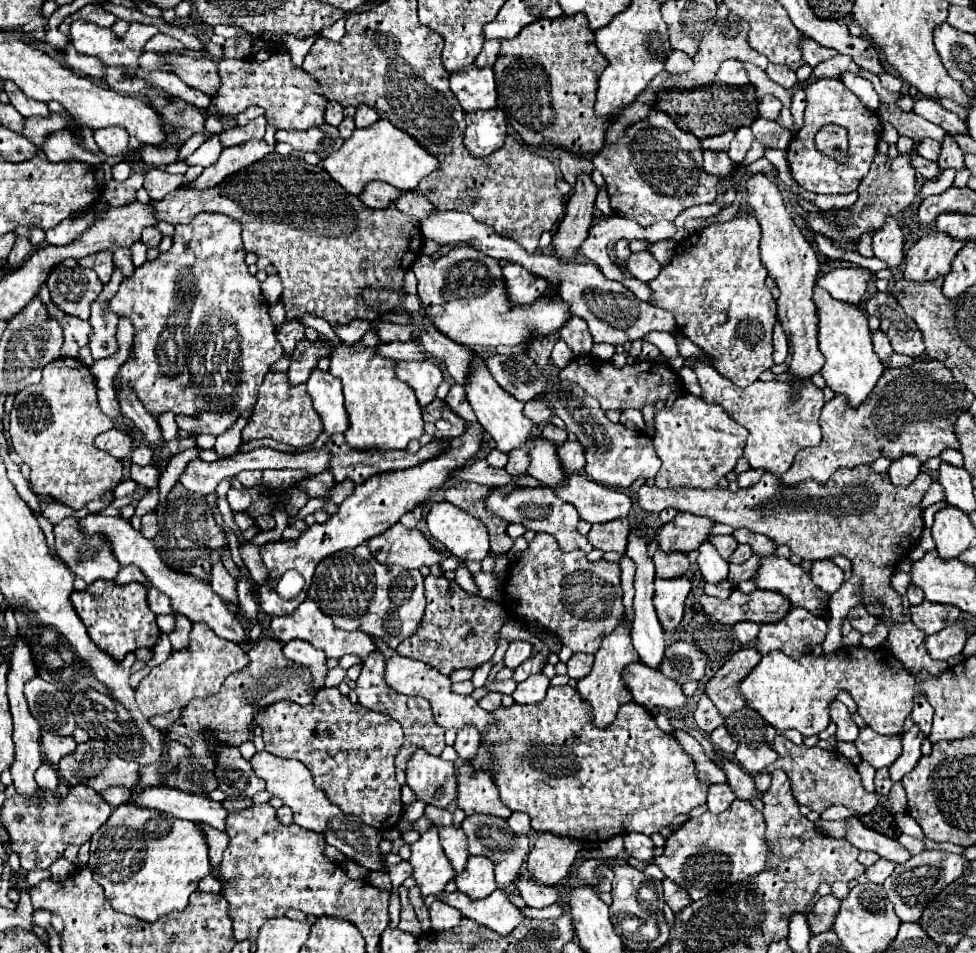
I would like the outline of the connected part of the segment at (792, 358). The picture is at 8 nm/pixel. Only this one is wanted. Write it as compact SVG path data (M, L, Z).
M754 174L748 180L748 204L762 226L762 242L760 242L762 262L766 264L768 274L776 280L780 290L780 298L776 302L778 302L778 320L788 338L788 358L786 358L788 374L796 376L794 382L802 384L802 382L808 382L816 372L820 372L824 362L822 352L818 350L818 338L816 338L818 316L816 316L816 306L812 300L812 288L814 288L820 264L818 264L814 248L802 236L798 226L792 222L782 202L780 190L764 174Z

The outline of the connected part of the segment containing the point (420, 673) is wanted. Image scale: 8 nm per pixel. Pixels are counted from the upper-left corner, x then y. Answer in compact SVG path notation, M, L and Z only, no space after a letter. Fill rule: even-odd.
M374 638L374 644L376 644L376 650L384 656L386 660L386 684L400 692L400 694L406 694L406 696L422 696L430 702L432 706L432 712L434 712L434 722L438 722L438 726L442 728L466 728L466 726L476 726L480 736L482 736L482 742L484 742L484 732L488 726L494 724L494 718L492 714L488 714L486 710L480 708L480 704L472 698L472 696L460 696L456 692L452 692L452 682L448 676L440 674L438 670L426 666L426 662L418 662L418 660L410 660L406 656L400 656L396 650L390 650L386 646L386 642Z

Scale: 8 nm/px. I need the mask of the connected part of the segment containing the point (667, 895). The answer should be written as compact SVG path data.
M664 878L662 880L662 886L664 886L664 900L666 900L666 904L674 910L674 912L678 912L678 910L682 910L684 906L688 906L690 902L692 902L692 898L686 894L686 890L682 890L678 884L674 884L670 878Z

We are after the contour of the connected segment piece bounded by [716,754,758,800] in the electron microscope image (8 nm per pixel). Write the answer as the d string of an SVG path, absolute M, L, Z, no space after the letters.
M716 754L716 764L718 768L724 770L726 778L728 778L728 786L732 788L732 792L740 798L740 800L750 800L752 796L756 796L756 788L754 788L754 780L748 772L744 772L738 764L726 760L724 756Z

